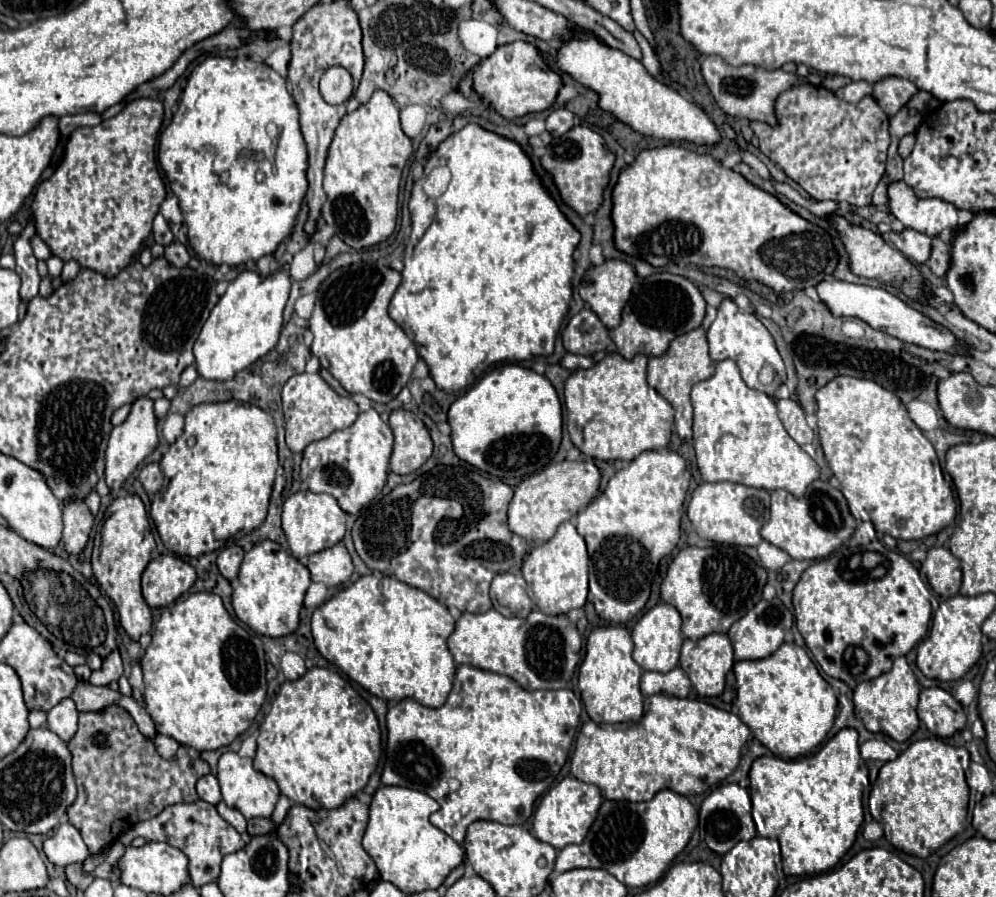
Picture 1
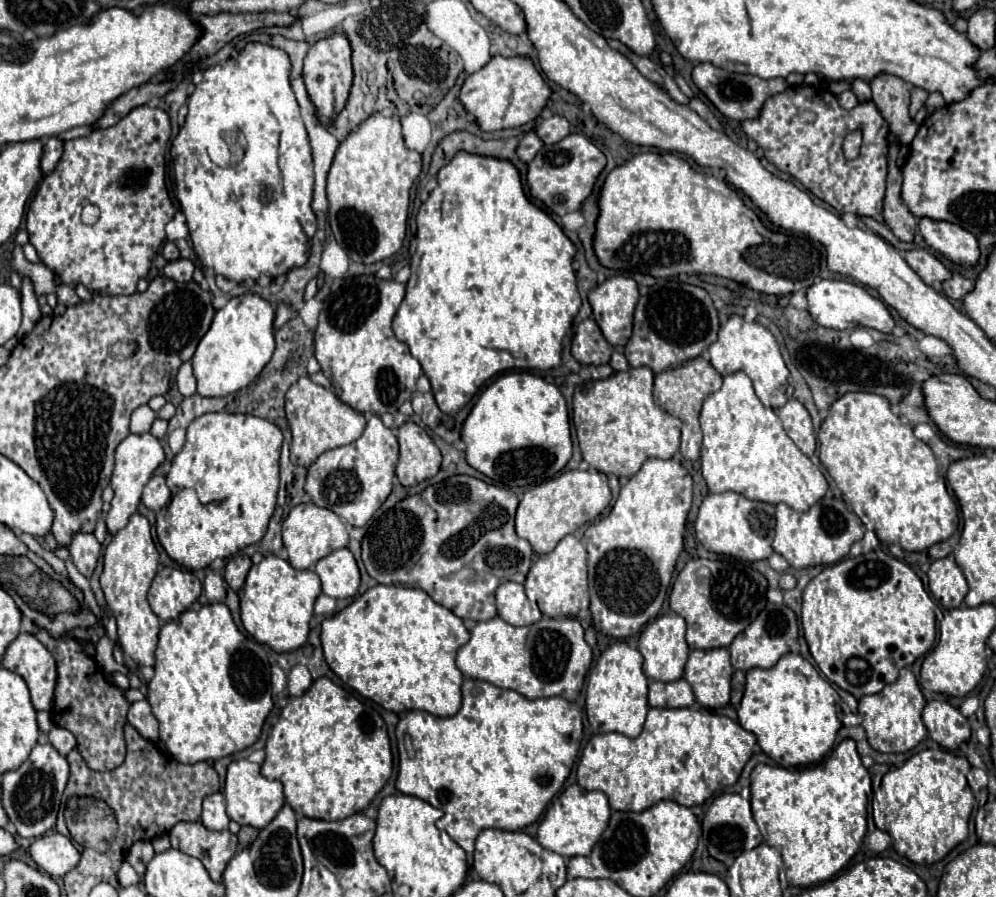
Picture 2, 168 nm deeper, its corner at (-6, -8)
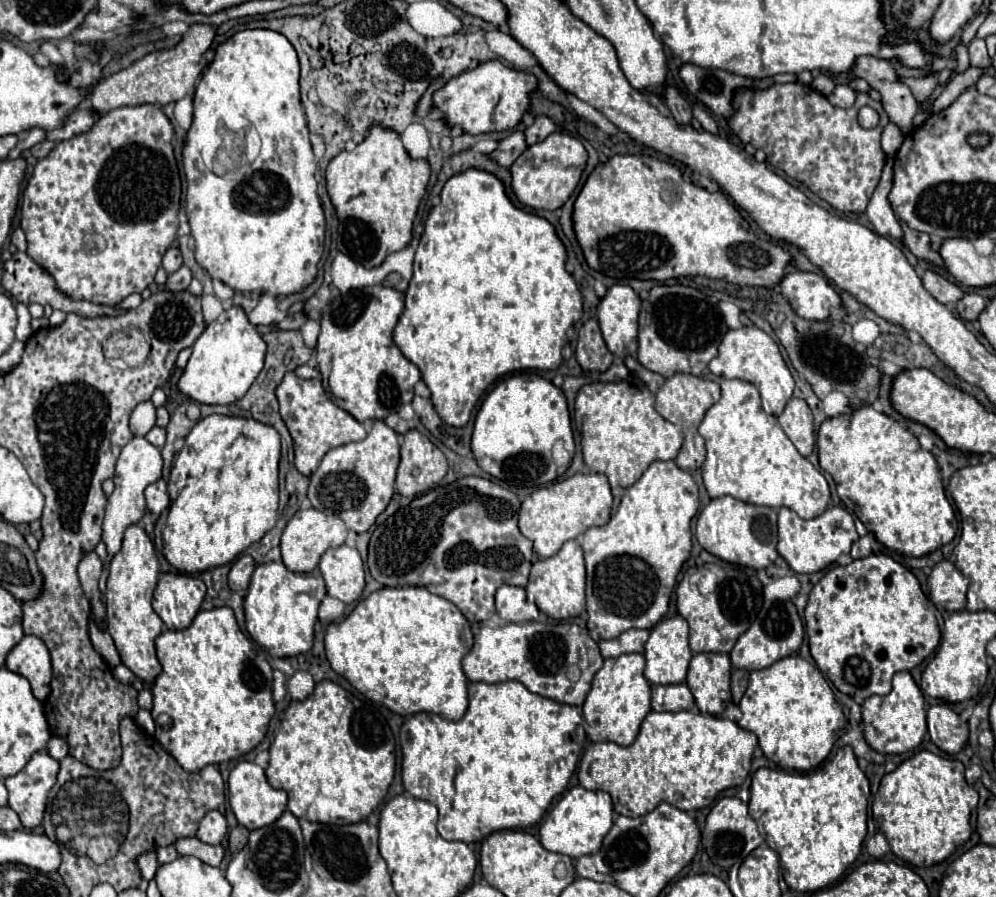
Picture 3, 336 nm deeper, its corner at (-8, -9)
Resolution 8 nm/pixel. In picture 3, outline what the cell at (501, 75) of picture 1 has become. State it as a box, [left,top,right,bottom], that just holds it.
[434,59,538,135]

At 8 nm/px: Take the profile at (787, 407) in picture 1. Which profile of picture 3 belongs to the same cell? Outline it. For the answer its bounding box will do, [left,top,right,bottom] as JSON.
[778,399,816,457]

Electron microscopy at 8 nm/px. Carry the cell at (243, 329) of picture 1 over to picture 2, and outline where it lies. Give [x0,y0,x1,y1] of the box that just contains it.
[192,294,274,396]

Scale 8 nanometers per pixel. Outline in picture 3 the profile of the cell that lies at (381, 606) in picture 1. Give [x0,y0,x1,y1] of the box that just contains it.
[324,587,472,721]

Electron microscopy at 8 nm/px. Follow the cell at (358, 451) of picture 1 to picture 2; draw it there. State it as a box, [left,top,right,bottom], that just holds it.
[306,416,398,526]

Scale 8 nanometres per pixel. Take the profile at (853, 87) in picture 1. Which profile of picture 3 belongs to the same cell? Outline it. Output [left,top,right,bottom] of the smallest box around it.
[828,85,856,109]

